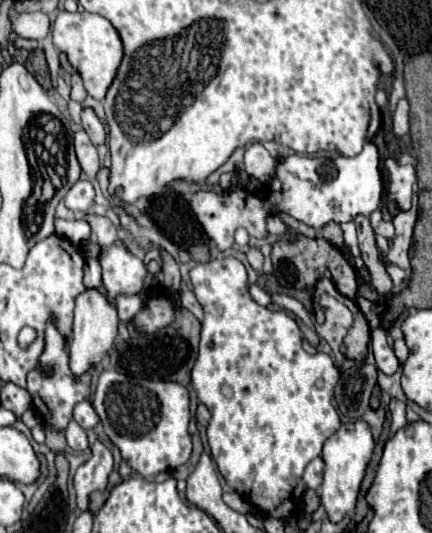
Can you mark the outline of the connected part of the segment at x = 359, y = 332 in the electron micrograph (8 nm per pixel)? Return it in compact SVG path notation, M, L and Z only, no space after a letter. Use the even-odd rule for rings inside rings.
M336 293L336 299L342 301L344 305L348 305L348 309L354 313L354 323L352 323L352 327L348 329L348 333L346 333L344 341L342 341L344 355L348 359L354 359L354 361L364 361L366 353L368 353L368 345L370 345L370 327L368 327L368 321L362 315L362 311L356 307L354 301L342 297L340 293Z

